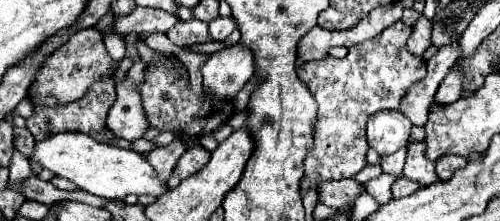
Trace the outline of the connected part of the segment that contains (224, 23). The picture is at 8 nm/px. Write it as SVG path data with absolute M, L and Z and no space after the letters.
M218 17L216 21L210 23L210 33L216 41L224 41L234 29L236 29L234 17Z

